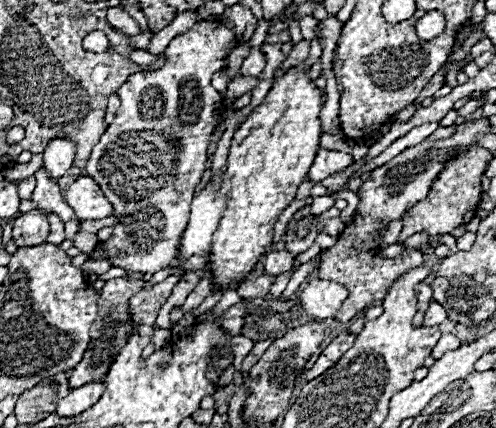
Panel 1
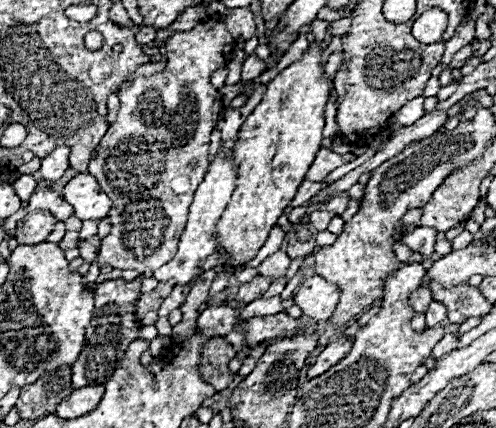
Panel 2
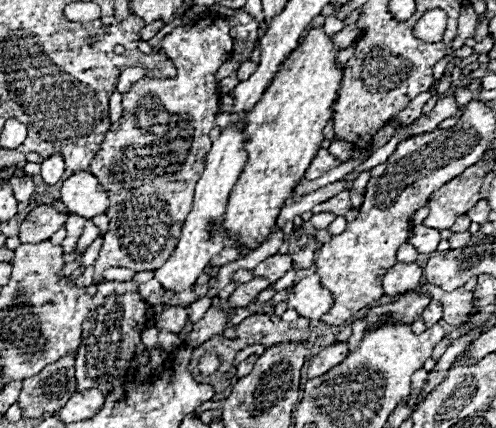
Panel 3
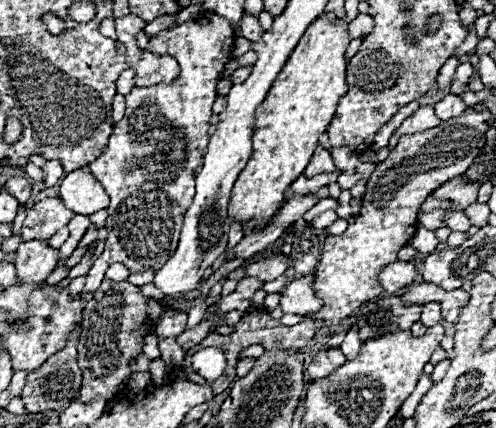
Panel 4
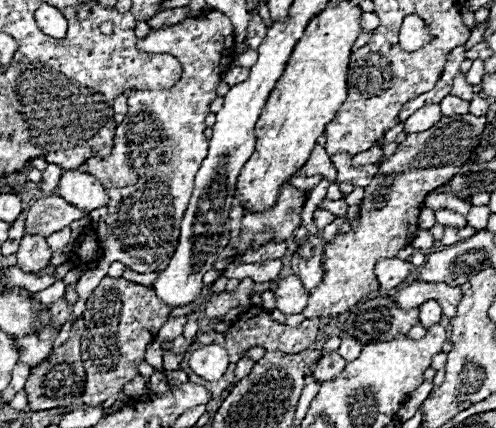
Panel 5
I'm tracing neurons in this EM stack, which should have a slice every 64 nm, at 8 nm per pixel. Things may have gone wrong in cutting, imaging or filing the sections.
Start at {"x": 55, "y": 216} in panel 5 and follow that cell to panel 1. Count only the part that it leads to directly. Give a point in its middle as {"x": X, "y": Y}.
{"x": 31, "y": 229}

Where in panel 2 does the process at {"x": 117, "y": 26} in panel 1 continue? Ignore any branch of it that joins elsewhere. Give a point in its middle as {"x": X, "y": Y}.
{"x": 121, "y": 17}

